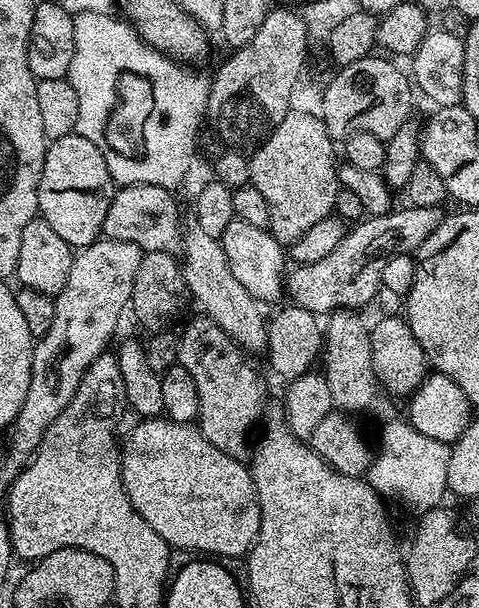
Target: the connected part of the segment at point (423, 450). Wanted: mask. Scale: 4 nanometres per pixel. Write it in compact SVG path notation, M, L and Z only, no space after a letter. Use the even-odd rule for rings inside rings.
M407 420L388 422L380 430L380 447L375 447L366 480L377 494L389 499L397 498L415 512L435 510L449 493L446 472L449 470L451 450L449 443L434 440L434 436L425 436Z

